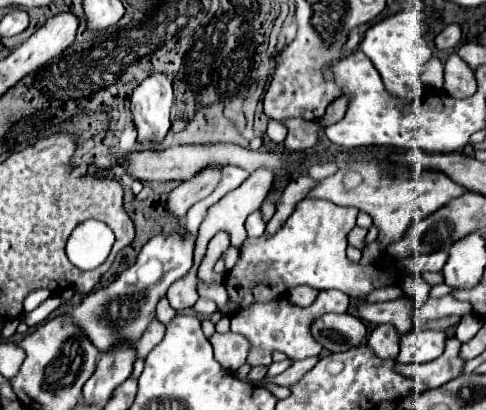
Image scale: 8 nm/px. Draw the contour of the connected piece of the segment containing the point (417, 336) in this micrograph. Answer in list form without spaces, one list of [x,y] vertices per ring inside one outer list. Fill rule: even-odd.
[[[413,329],[401,339],[399,363],[429,363],[445,349],[447,335],[433,329]]]

